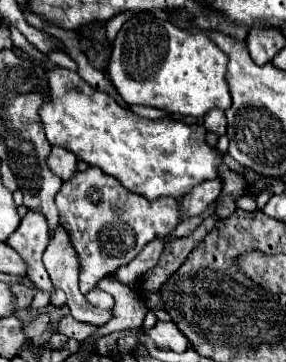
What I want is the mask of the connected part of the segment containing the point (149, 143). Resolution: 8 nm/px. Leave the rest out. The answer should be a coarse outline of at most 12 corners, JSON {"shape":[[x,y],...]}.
{"shape":[[46,71],[50,145],[146,199],[218,177],[206,129]]}

